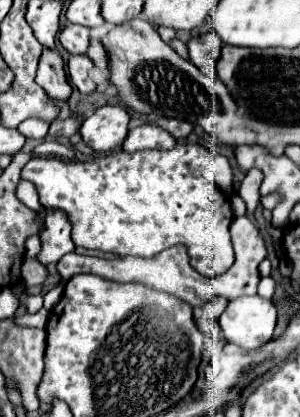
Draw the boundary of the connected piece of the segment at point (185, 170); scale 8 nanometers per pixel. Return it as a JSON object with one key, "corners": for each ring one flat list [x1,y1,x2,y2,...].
{"corners":[[176,144,172,150,112,152,94,162,62,162,58,158,32,158,22,168,22,178,36,184,44,208,58,208,70,216,76,246,148,258,170,246,190,244,190,264,204,276,220,276,234,262,228,232,232,222,232,208,228,198,220,192,220,188,216,184,206,182,200,174,200,166,204,166,208,158,208,148,200,144]]}

